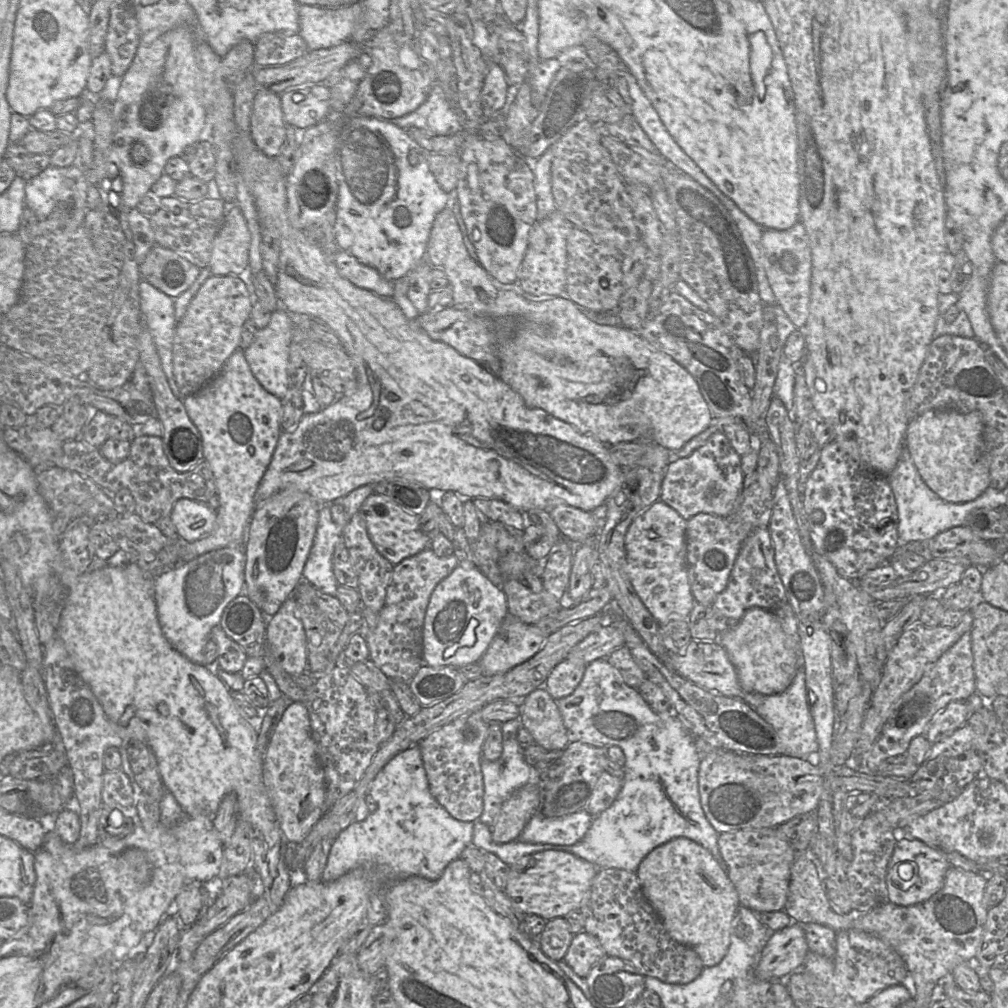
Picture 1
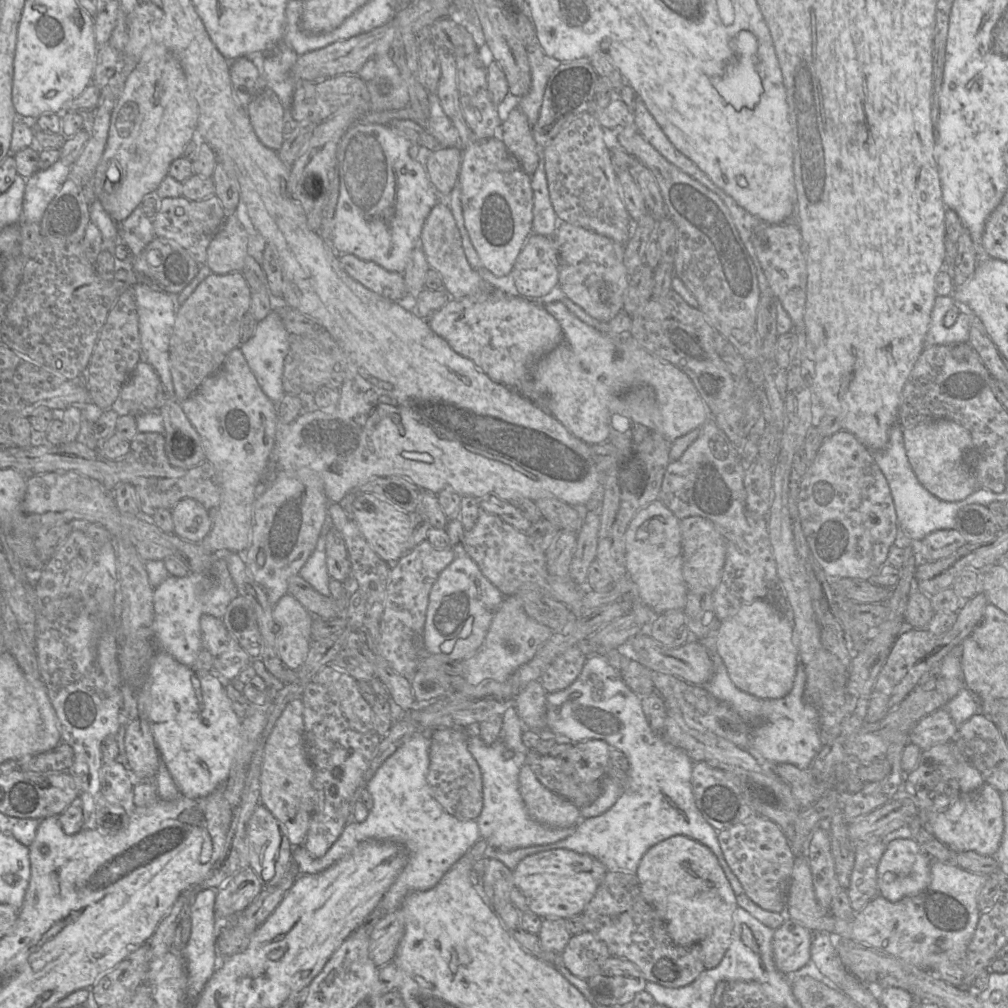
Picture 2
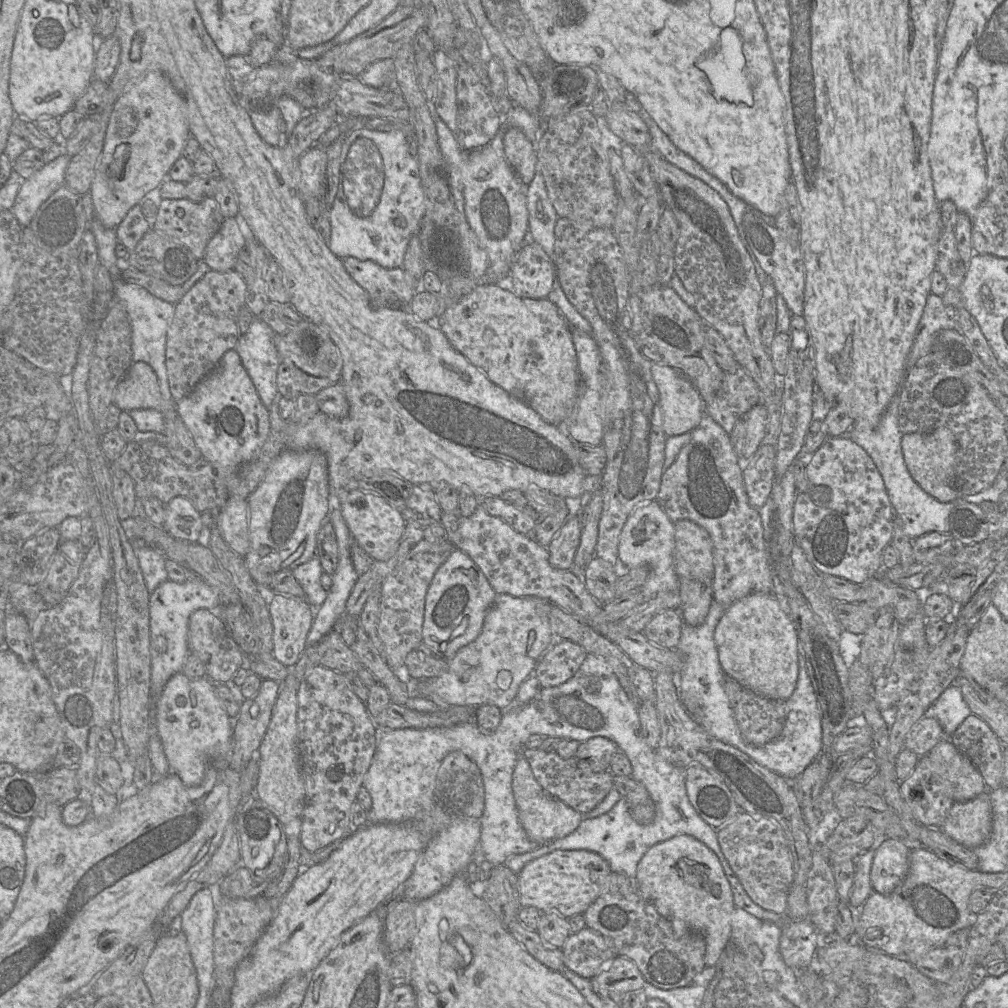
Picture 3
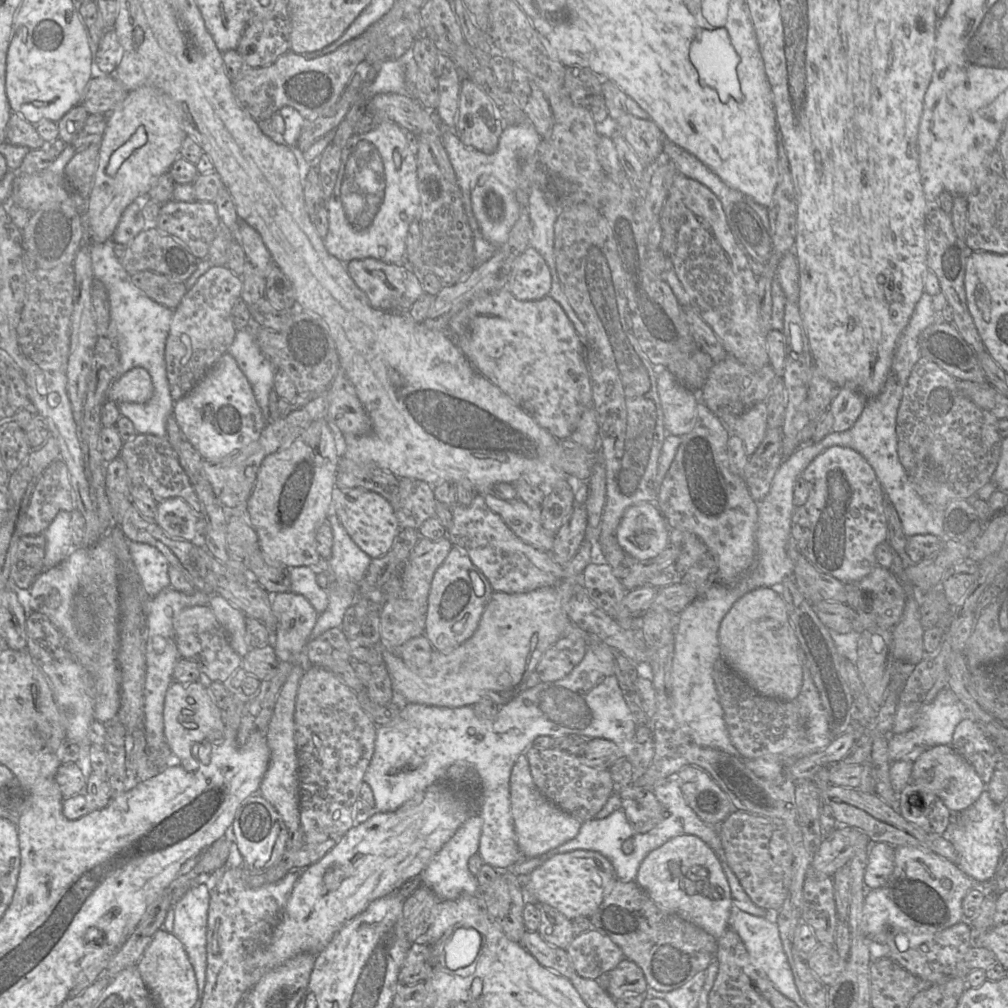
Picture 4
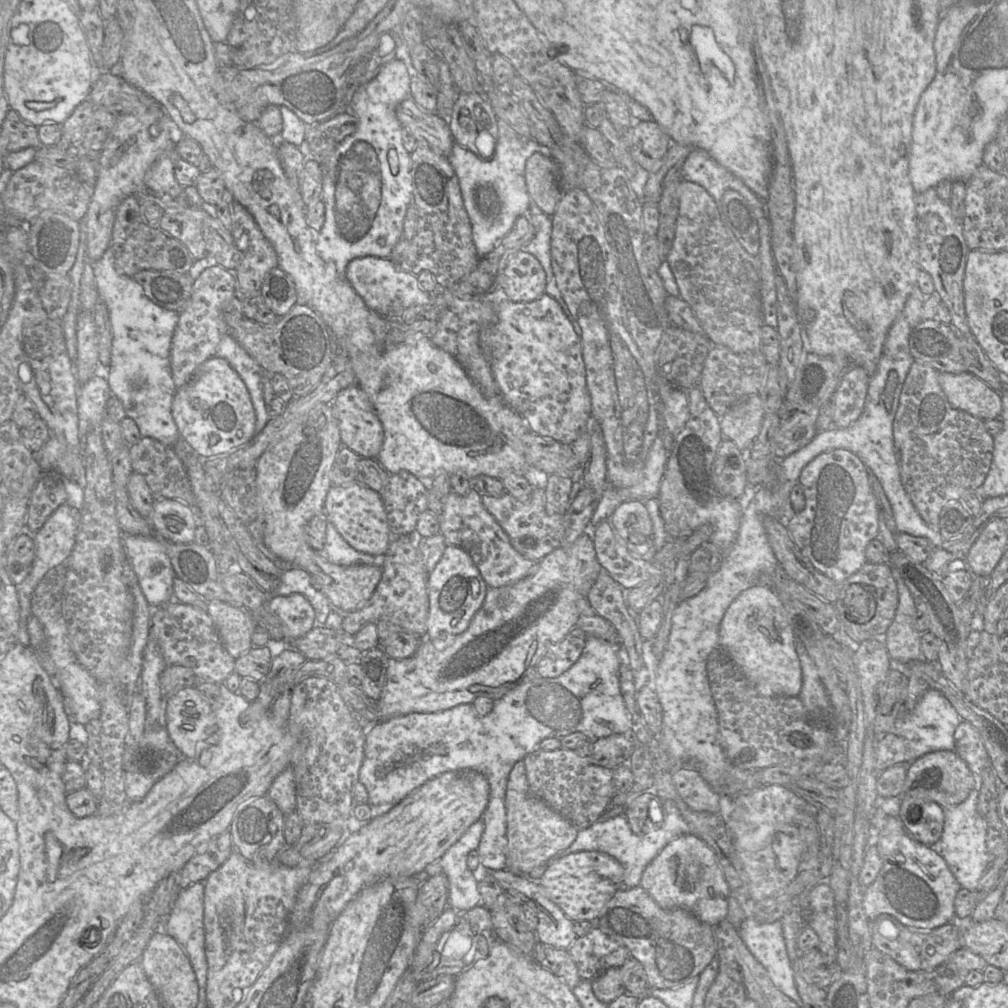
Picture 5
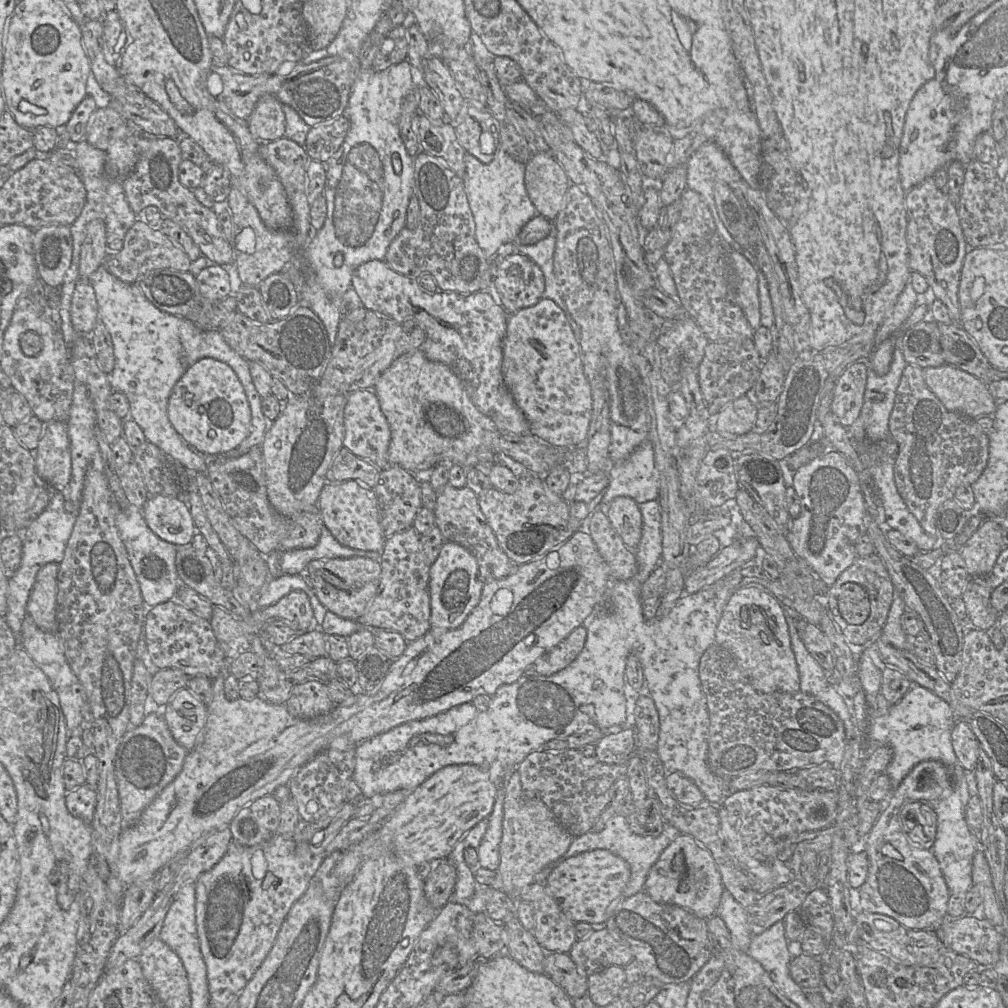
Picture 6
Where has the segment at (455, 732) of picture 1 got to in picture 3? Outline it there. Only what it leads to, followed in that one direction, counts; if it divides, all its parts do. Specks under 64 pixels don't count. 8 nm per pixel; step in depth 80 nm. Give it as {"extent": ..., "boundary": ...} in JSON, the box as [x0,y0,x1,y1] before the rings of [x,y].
{"extent":[435,751,484,818],"boundary":[[[461,751],[450,752],[437,771],[435,794],[442,807],[456,817],[478,818],[484,812],[484,785],[478,766]]]}

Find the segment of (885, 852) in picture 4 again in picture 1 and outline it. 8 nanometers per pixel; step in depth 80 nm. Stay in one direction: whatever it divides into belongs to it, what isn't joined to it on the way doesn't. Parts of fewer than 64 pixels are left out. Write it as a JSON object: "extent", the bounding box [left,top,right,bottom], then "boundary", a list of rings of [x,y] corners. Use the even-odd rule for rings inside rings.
{"extent":[886,834,950,906],"boundary":[[[900,834],[887,866],[886,901],[897,906],[911,906],[928,900],[942,888],[945,875],[950,867],[942,851],[931,848],[905,834]],[[901,863],[914,864],[913,878],[909,876],[908,880],[903,880],[900,877],[898,867]]]}

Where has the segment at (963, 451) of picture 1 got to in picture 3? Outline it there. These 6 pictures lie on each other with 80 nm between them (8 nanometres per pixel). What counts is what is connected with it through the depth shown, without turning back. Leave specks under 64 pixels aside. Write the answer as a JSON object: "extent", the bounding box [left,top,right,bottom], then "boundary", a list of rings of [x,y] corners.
{"extent":[901,427,961,503],"boundary":[[[939,427],[929,433],[903,434],[901,449],[910,475],[924,491],[945,503],[954,502],[961,497],[954,484],[957,442],[950,429]]]}

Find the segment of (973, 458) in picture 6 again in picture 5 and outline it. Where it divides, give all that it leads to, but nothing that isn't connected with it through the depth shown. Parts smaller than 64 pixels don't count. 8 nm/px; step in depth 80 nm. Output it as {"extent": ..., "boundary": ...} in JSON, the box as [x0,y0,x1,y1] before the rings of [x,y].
{"extent":[893,360,994,531],"boundary":[[[914,360],[903,384],[893,421],[901,483],[922,519],[934,531],[939,531],[940,512],[950,500],[960,500],[966,492],[975,491],[984,483],[994,449],[994,437],[986,430],[984,420],[951,406],[939,384],[939,373],[935,368]]]}

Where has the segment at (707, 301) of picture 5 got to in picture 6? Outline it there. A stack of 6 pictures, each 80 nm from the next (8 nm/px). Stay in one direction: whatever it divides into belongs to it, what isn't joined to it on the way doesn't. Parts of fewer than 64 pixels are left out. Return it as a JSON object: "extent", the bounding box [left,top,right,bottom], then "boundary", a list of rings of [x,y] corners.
{"extent":[664,188,754,342],"boundary":[[[687,188],[679,200],[679,218],[664,252],[664,259],[677,288],[679,303],[710,342],[752,339],[754,329],[736,301],[732,247],[718,232],[711,211],[699,193]]]}

